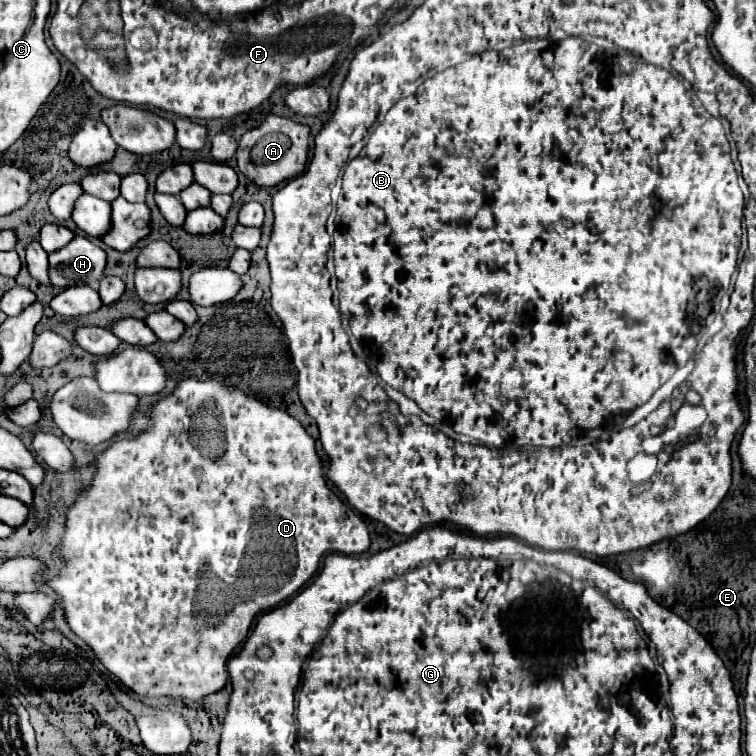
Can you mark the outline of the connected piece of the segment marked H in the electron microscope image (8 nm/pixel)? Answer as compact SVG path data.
M74 237L66 247L48 255L50 281L54 287L66 289L72 285L96 287L104 277L106 253L86 237Z

